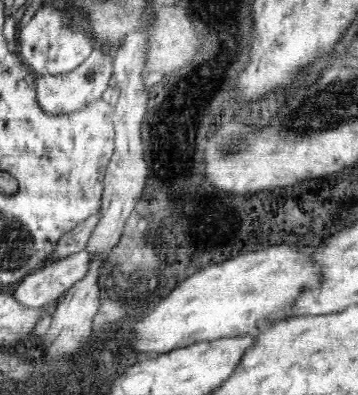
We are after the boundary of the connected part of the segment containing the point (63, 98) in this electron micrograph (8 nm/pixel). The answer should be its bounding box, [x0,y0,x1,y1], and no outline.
[36,47,113,115]

